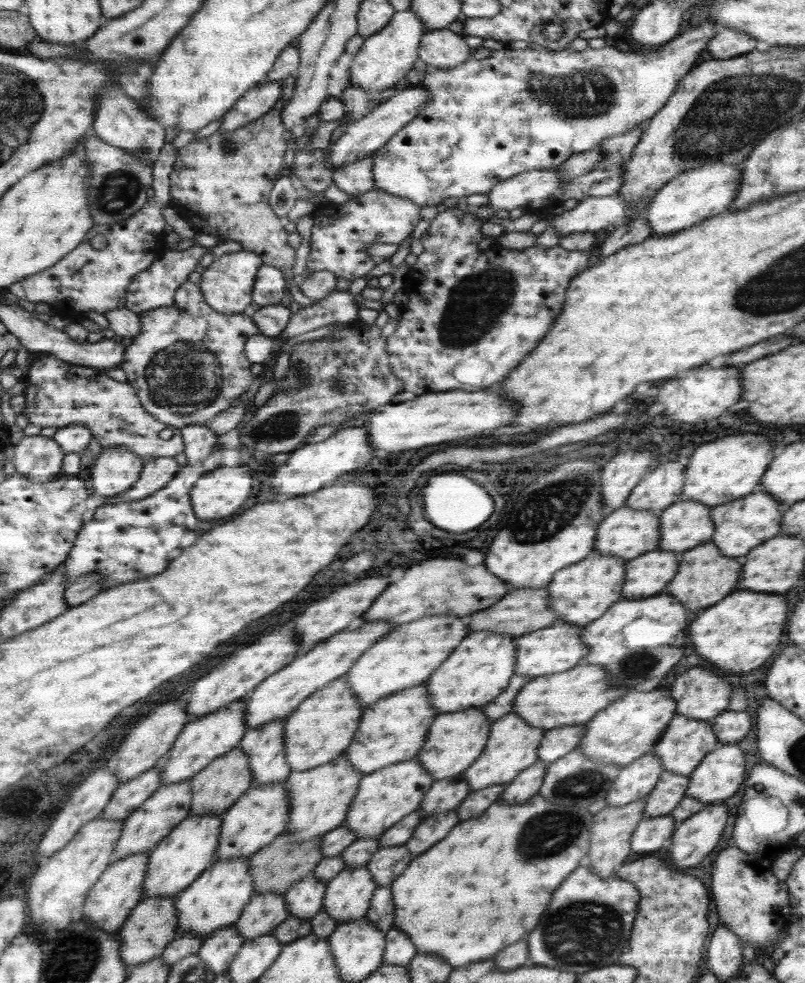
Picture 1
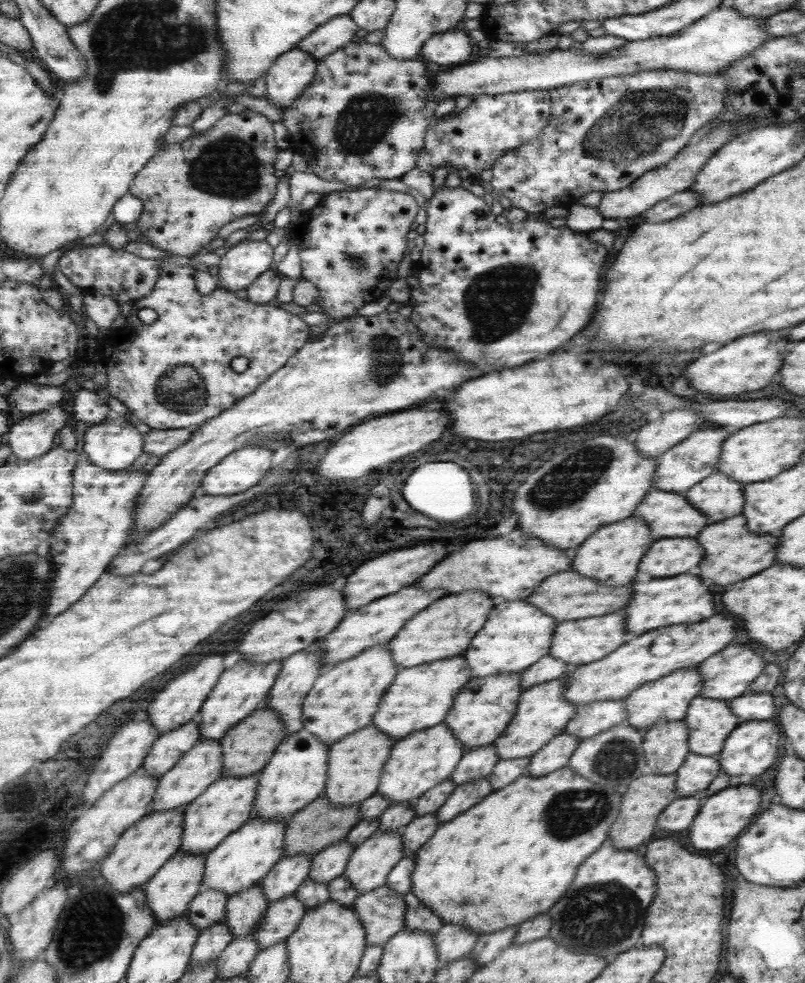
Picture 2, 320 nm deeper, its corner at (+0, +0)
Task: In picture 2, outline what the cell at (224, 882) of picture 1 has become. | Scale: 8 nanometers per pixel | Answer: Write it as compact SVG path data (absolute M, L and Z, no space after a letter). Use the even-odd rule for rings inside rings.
M249 817L236 831L231 831L205 855L201 888L220 891L229 898L249 886L259 884L283 854L285 825L283 820Z

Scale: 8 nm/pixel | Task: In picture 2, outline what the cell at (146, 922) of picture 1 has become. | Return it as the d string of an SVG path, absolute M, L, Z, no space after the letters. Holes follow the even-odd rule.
M176 852L167 859L161 868L153 874L153 877L140 886L145 894L146 903L151 909L155 924L159 922L171 922L173 918L185 916L189 901L201 890L201 878L203 877L203 858L205 856L193 856L193 854L181 854Z

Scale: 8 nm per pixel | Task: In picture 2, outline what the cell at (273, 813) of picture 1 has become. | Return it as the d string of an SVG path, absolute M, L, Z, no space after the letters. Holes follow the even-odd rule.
M304 728L287 735L275 747L269 760L257 772L254 814L251 817L286 821L289 816L321 796L328 765L328 746Z

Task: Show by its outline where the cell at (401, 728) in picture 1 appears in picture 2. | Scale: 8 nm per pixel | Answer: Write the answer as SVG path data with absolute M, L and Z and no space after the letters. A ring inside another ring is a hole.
M450 656L445 660L435 660L431 664L419 664L409 668L400 668L392 680L393 684L388 686L385 695L381 697L380 703L377 705L377 710L373 713L372 722L380 733L387 735L393 742L401 737L407 736L410 732L418 731L424 728L429 728L434 724L444 722L445 715L451 708L453 699L457 692L464 687L464 684L470 680L470 674L463 656Z

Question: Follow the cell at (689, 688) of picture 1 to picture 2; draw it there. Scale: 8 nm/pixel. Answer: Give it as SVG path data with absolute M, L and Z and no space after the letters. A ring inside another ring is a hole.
M727 645L719 652L700 662L696 669L701 675L701 688L697 695L713 700L726 701L741 694L747 694L751 682L761 674L765 662L761 656L746 645Z

